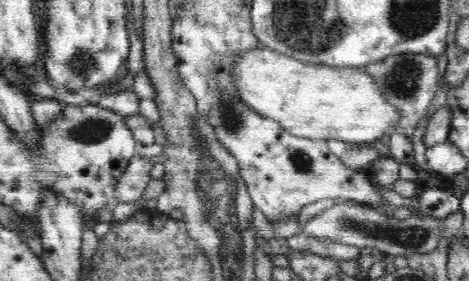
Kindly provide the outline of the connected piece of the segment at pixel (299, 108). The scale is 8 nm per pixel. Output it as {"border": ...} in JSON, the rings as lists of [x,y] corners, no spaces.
{"border":[[[259,46],[246,50],[238,58],[232,77],[236,77],[236,87],[242,101],[254,109],[255,114],[276,120],[283,131],[290,132],[290,135],[298,138],[325,141],[333,138],[352,146],[361,146],[388,137],[398,124],[398,110],[395,110],[394,106],[389,106],[379,96],[373,80],[363,72],[361,67],[336,69],[313,66],[313,64],[280,55],[268,47]]]}

